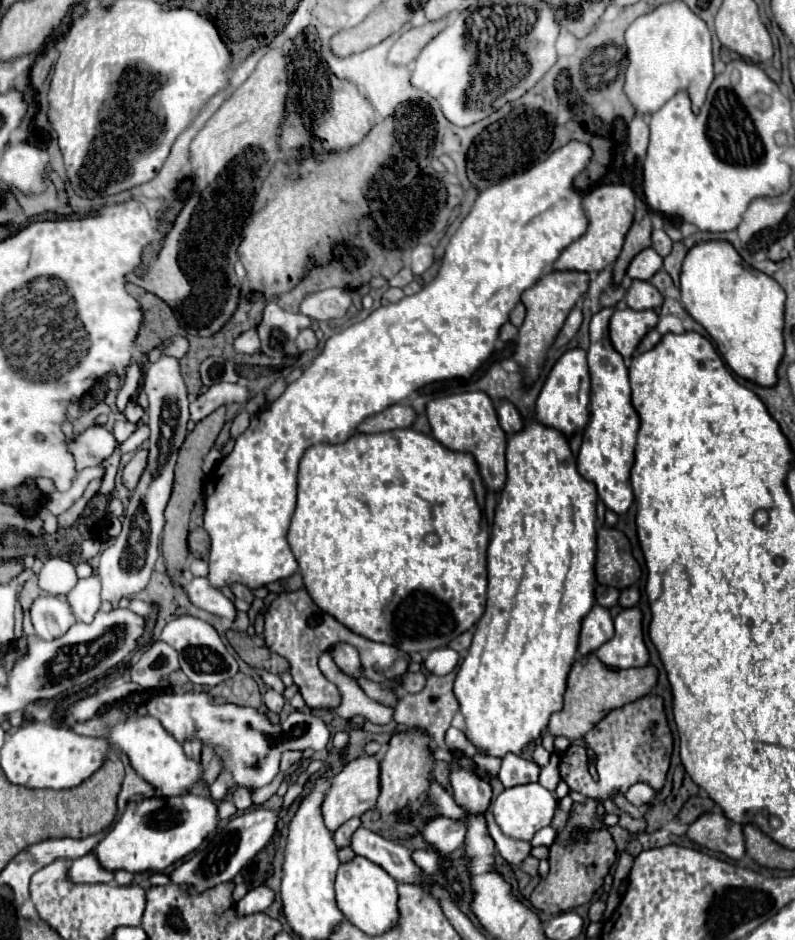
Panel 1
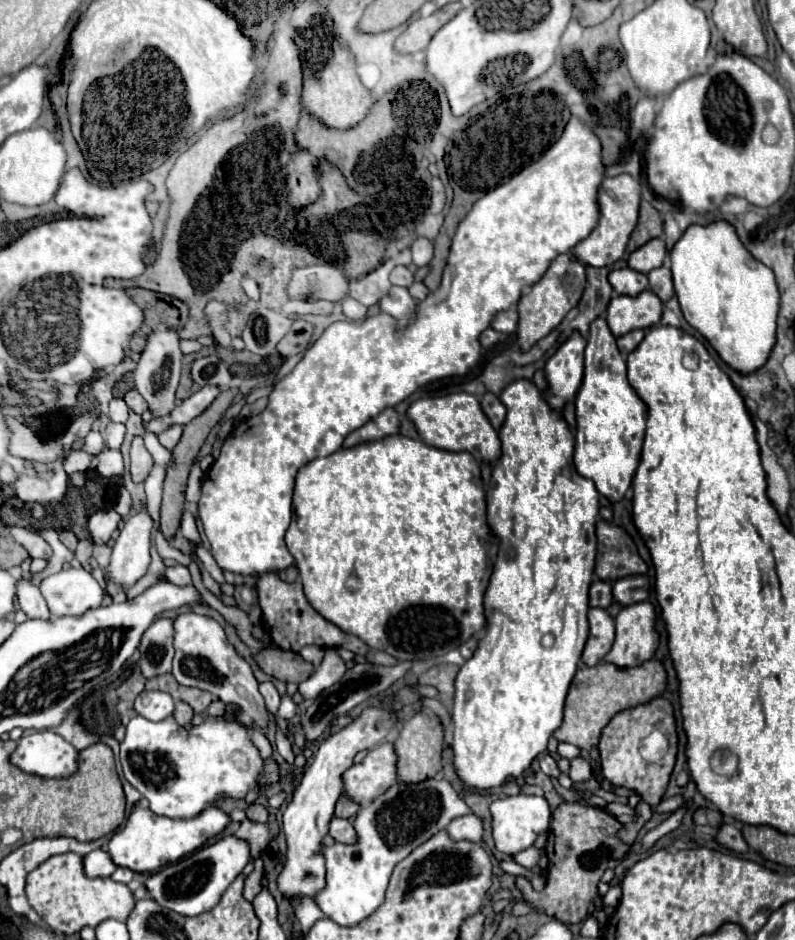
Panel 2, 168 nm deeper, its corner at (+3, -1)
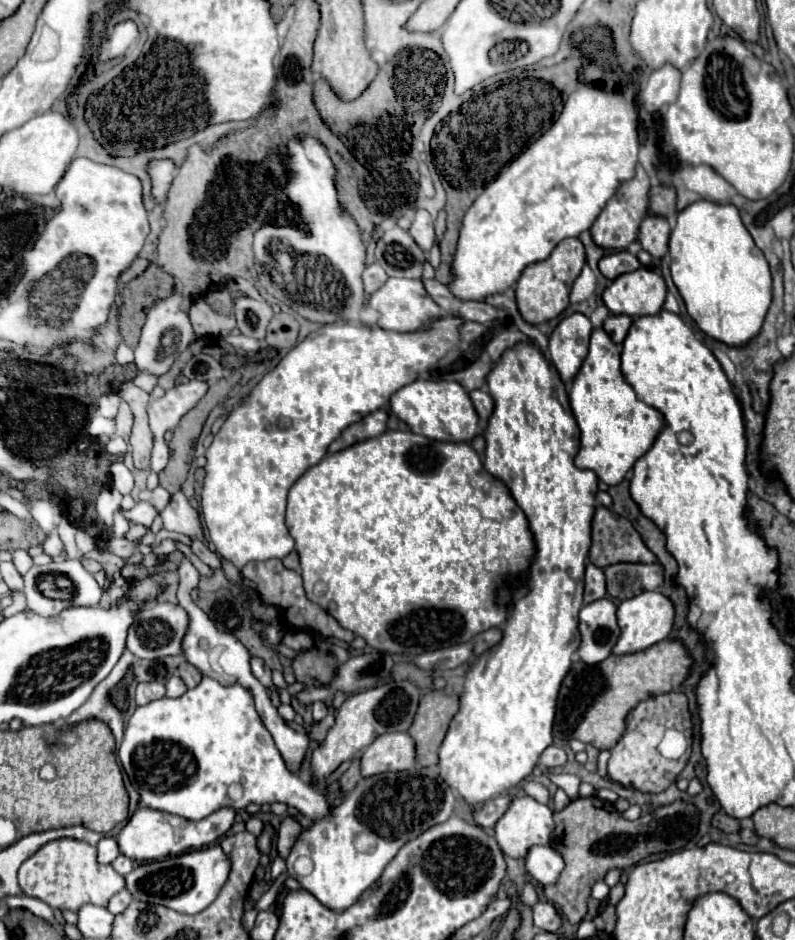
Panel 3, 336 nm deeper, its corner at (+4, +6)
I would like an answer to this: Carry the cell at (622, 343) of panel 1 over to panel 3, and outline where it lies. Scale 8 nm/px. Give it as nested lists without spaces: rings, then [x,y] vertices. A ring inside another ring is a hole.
[[[646,266],[618,276],[602,294],[610,314],[626,314],[632,318],[658,314],[664,306],[664,296],[666,284],[660,272]]]

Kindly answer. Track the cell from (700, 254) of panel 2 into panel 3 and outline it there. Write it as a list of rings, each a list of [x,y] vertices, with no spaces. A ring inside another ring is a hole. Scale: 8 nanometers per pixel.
[[[700,200],[684,208],[670,234],[670,258],[672,280],[702,332],[728,346],[744,346],[760,334],[772,302],[772,276],[734,206]]]

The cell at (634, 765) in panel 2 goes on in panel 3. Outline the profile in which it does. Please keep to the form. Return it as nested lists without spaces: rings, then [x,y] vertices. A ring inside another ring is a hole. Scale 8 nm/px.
[[[668,692],[660,696],[652,696],[638,706],[630,710],[626,716],[626,730],[622,738],[616,742],[616,746],[610,750],[610,760],[608,760],[608,776],[626,786],[626,788],[636,788],[642,792],[662,792],[666,790],[682,772],[682,768],[688,762],[690,752],[686,752],[680,760],[666,760],[658,752],[658,742],[662,740],[664,732],[668,728],[684,732],[688,738],[692,736],[692,722],[690,722],[690,712],[688,712],[688,698],[680,692]]]

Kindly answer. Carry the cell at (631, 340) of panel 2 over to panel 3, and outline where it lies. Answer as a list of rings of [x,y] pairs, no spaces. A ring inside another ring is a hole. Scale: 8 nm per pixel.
[[[608,316],[604,320],[604,330],[610,334],[610,338],[614,340],[614,344],[622,344],[622,340],[626,338],[626,332],[630,330],[632,318],[630,316]]]

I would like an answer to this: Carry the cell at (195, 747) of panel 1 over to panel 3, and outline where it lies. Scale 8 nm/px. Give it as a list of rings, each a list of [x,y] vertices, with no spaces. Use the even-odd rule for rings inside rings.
[[[174,674],[174,676],[166,682],[166,696],[168,696],[168,698],[178,698],[178,696],[182,696],[184,692],[186,692],[186,686],[184,686],[182,678]]]

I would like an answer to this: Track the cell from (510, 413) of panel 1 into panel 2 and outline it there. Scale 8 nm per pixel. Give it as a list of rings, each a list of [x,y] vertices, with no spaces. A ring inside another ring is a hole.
[[[485,393],[485,395],[481,397],[481,409],[483,409],[483,413],[487,415],[489,423],[493,425],[493,429],[499,431],[501,425],[503,425],[503,421],[505,421],[505,407],[503,407],[503,403],[499,401],[499,397],[493,395],[493,393]]]

